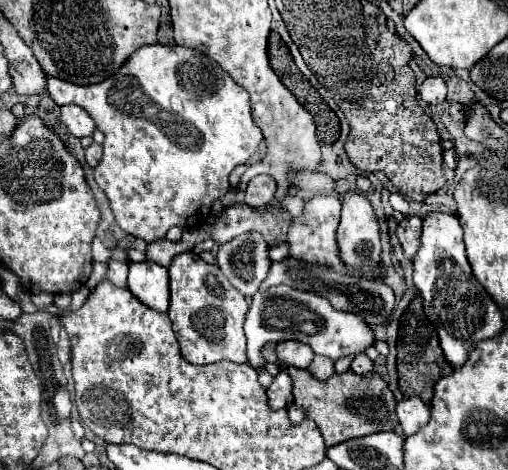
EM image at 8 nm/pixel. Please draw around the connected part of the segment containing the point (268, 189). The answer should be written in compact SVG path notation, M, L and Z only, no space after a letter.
M261 174L261 176L255 176L249 180L245 198L247 198L249 206L257 208L257 206L269 204L275 198L275 192L277 192L277 182L271 176Z

